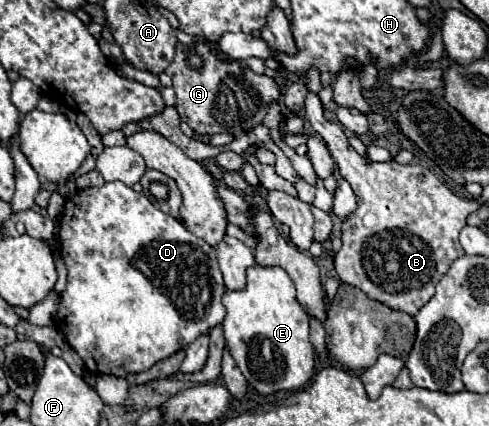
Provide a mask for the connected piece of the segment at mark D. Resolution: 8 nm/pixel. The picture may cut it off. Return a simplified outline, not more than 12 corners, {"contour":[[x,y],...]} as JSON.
{"contour":[[123,182],[59,226],[55,326],[91,374],[225,320],[215,248]]}

